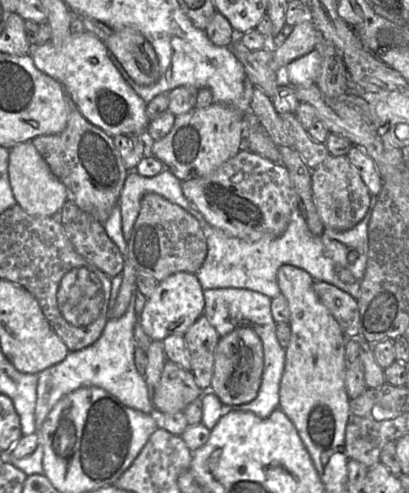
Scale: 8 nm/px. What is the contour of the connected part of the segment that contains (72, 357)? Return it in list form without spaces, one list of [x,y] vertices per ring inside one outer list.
[[[134,293],[125,314],[118,319],[108,319],[105,328],[100,337],[93,344],[78,351],[69,351],[66,358],[43,370],[38,374],[37,384],[37,399],[35,407],[35,426],[39,436],[39,430],[47,417],[48,413],[55,404],[68,393],[81,388],[94,386],[106,390],[117,397],[122,404],[132,409],[142,411],[144,413],[154,413],[154,407],[151,400],[150,391],[144,376],[142,376],[134,361],[134,351],[136,348],[134,340],[134,327],[138,321],[138,316],[135,312]]]

